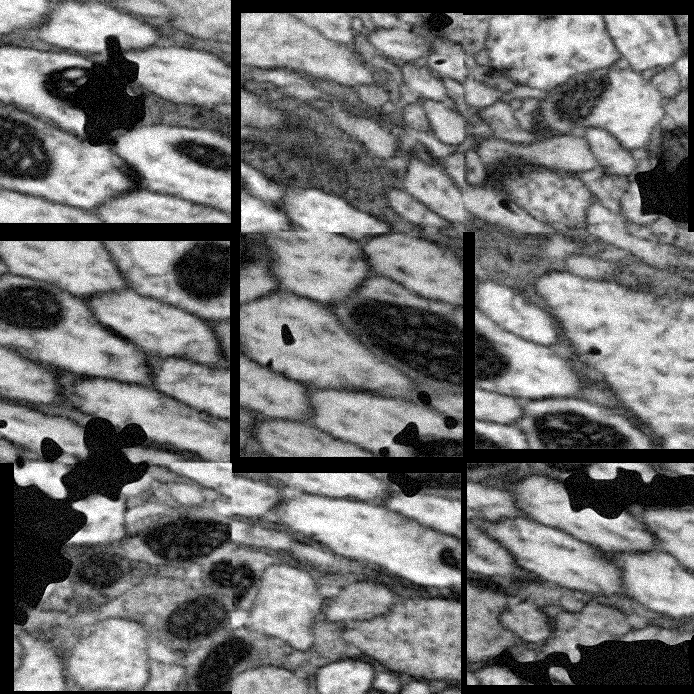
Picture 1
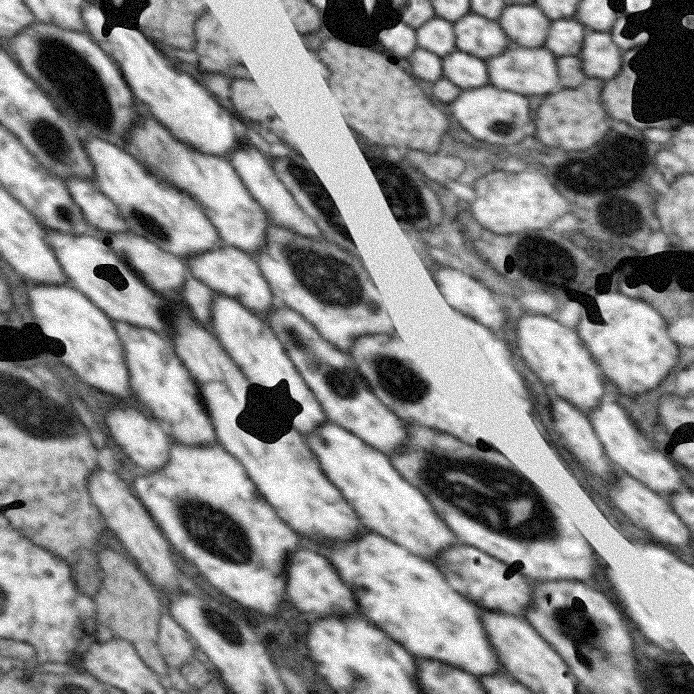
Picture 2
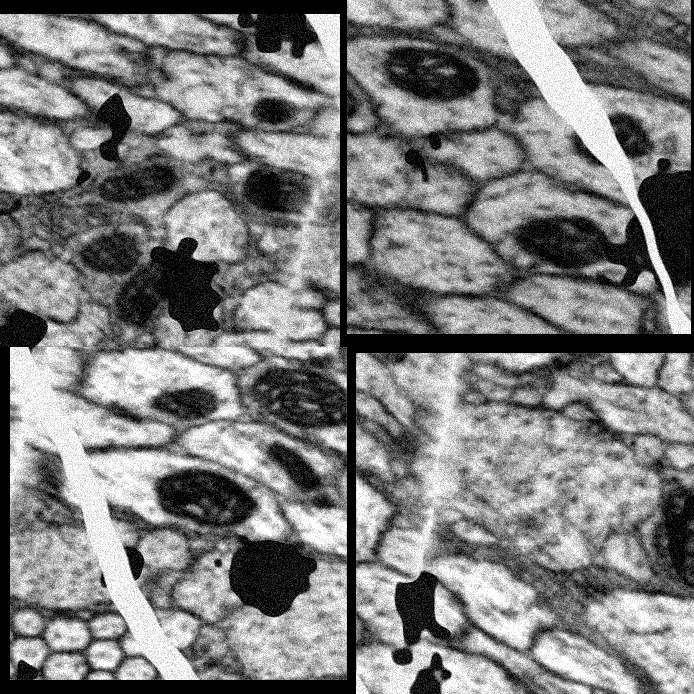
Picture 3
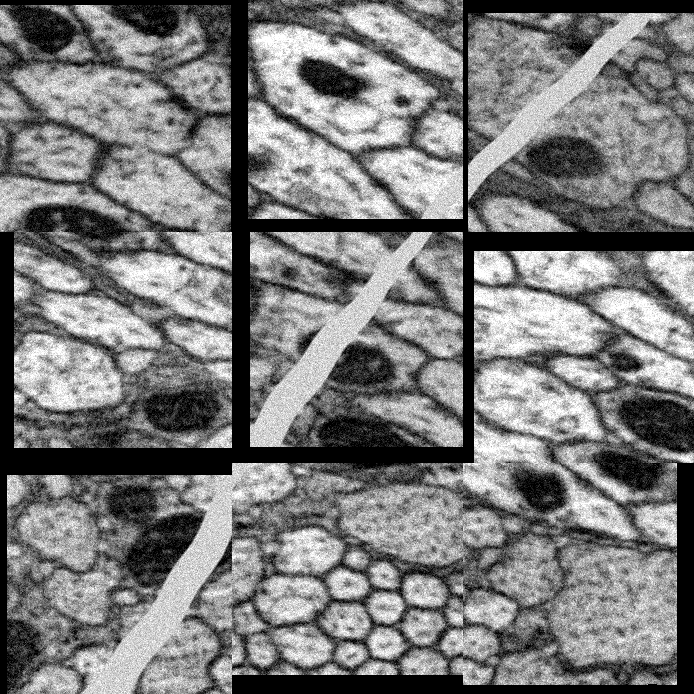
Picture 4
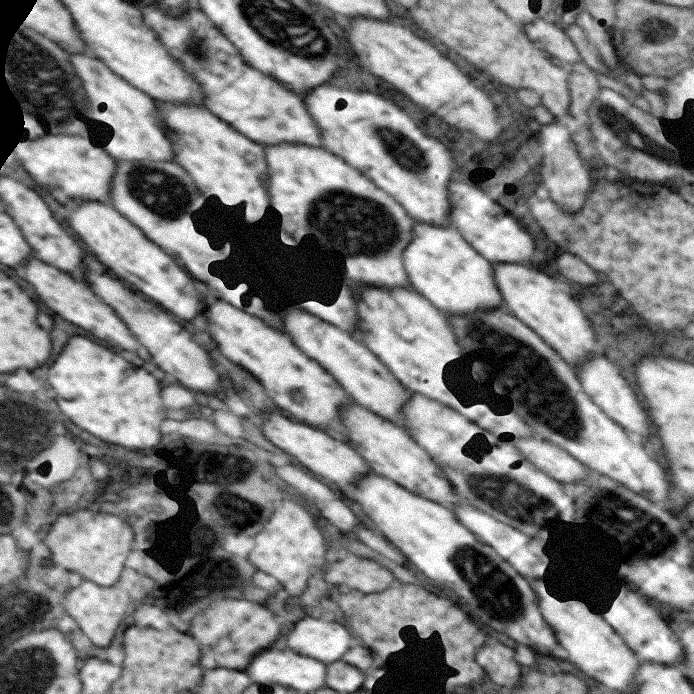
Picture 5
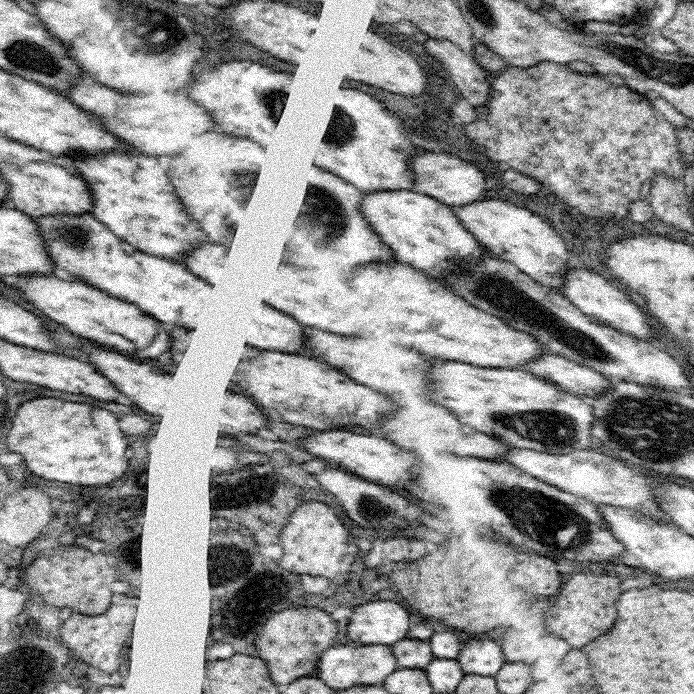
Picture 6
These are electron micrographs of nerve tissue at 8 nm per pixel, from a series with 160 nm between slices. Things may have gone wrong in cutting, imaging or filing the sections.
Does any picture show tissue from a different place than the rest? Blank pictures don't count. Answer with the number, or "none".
none

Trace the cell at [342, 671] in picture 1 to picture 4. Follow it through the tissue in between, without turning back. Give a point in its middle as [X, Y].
[307, 552]

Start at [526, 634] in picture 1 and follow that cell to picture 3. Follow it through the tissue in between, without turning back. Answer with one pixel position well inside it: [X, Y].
[165, 549]

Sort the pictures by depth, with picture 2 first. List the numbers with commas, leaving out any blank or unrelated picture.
2, 4, 3, 6, 5, 1

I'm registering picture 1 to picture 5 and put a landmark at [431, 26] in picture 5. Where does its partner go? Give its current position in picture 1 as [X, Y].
[245, 64]

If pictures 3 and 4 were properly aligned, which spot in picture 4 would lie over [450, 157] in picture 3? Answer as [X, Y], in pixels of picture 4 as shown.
[149, 88]

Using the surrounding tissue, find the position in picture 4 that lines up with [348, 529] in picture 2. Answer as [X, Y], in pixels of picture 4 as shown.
[218, 156]

